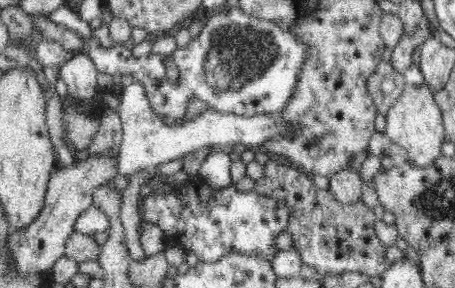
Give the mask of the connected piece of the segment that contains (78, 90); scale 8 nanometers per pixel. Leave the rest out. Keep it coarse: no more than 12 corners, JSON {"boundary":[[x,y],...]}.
{"boundary":[[75,53],[59,66],[73,101],[97,103],[95,63]]}

